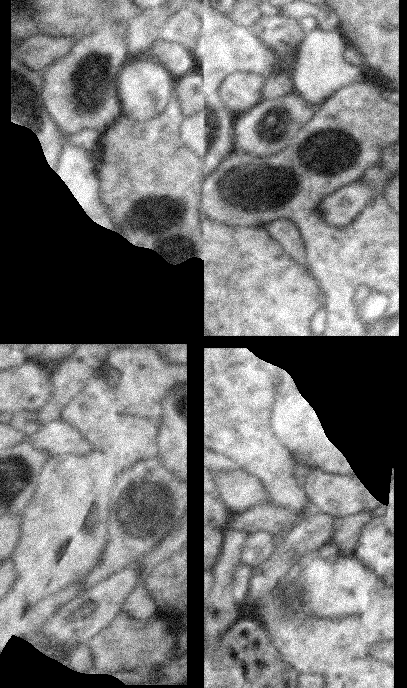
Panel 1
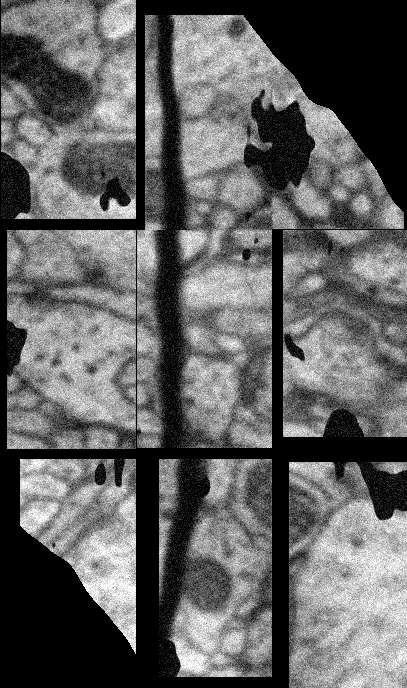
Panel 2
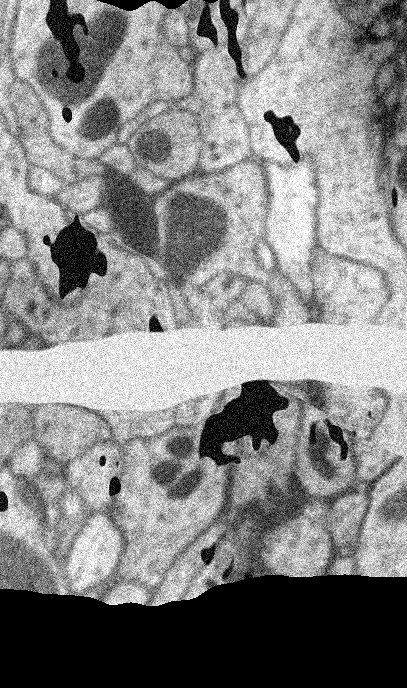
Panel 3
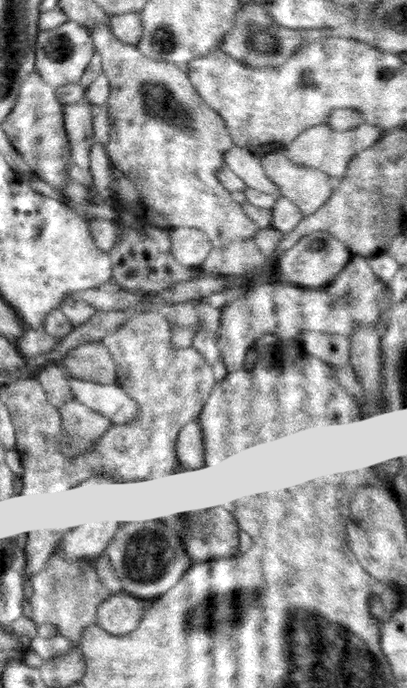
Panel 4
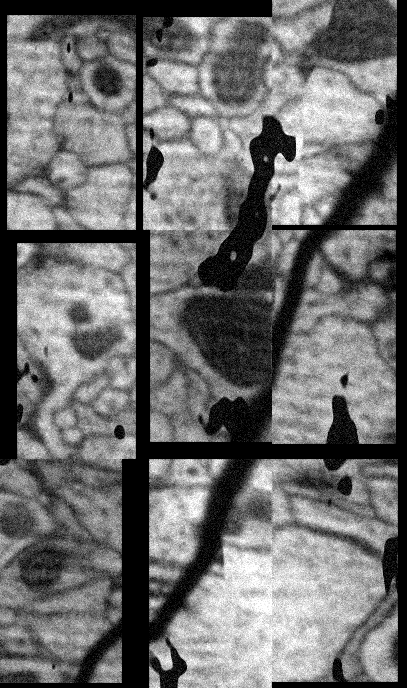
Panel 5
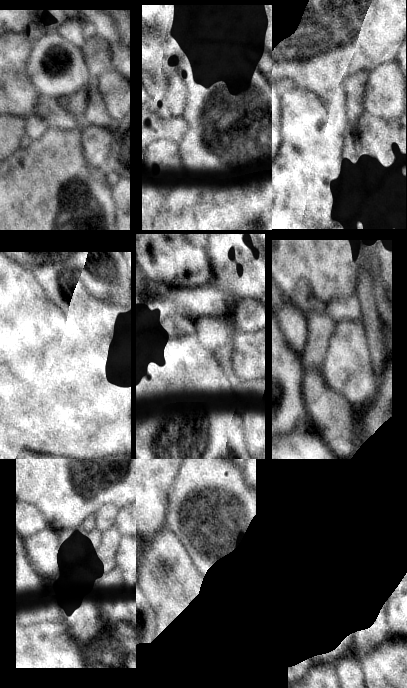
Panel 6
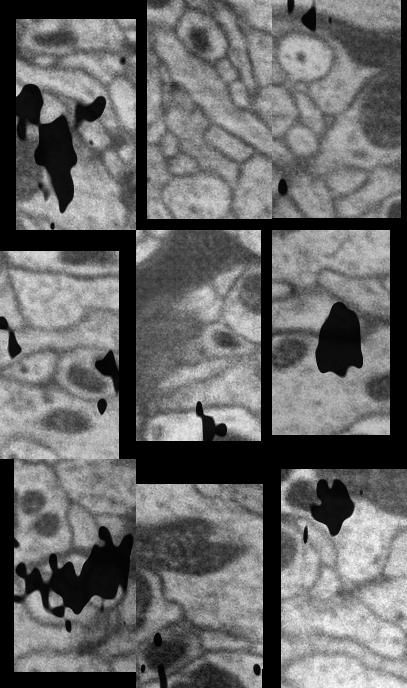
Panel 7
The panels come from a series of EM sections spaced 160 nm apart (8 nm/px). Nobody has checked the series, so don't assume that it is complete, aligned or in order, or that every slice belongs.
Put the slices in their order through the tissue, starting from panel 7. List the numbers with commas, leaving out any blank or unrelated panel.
7, 3, 5, 6, 2, 4, 1

